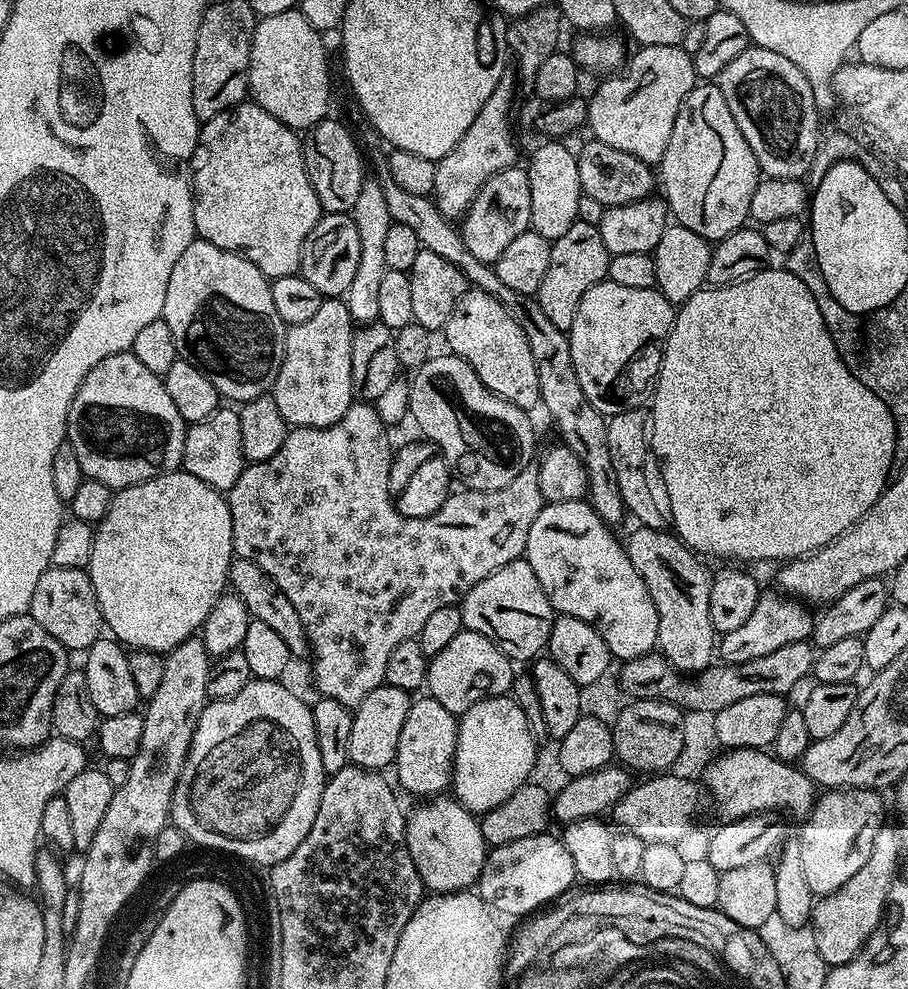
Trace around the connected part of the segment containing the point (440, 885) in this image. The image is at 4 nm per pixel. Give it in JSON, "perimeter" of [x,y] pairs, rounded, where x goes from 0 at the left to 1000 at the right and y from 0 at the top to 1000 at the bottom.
{"perimeter":[[[476,807],[464,817],[450,820],[447,825],[445,842],[452,859],[452,868],[460,880],[464,892],[468,899],[476,904],[488,904],[490,902],[510,902],[519,899],[528,891],[529,881],[533,879],[535,869],[535,854],[531,847],[528,828],[514,817],[508,815],[501,807]]]}

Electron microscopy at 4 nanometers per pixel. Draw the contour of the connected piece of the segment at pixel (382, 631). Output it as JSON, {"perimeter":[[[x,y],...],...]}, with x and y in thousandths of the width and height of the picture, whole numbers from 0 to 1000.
{"perimeter":[[[405,406],[389,407],[387,413],[377,419],[372,427],[358,433],[322,433],[316,438],[309,453],[297,464],[286,468],[274,468],[270,472],[256,494],[249,497],[253,524],[256,525],[256,557],[263,565],[280,568],[291,577],[311,601],[319,605],[324,617],[328,617],[328,625],[333,625],[333,633],[339,642],[339,654],[343,662],[348,662],[344,671],[344,679],[348,683],[348,696],[354,705],[378,712],[388,718],[403,706],[413,696],[423,692],[425,681],[425,665],[430,665],[430,657],[448,647],[461,644],[469,625],[478,621],[478,617],[487,617],[492,611],[506,612],[511,602],[531,584],[544,580],[553,572],[564,566],[577,562],[579,544],[584,540],[584,532],[588,532],[588,524],[599,515],[601,507],[597,504],[597,495],[593,495],[593,479],[589,472],[583,471],[557,491],[543,497],[522,497],[519,495],[499,496],[491,509],[478,520],[467,526],[453,526],[436,516],[435,509],[423,510],[423,469],[419,469],[419,449],[428,445],[425,430],[419,425],[413,412]]]}

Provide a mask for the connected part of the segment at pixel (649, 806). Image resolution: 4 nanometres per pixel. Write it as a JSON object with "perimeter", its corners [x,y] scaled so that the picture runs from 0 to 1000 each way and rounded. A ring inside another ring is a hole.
{"perimeter":[[[722,783],[710,793],[702,792],[678,812],[672,825],[684,833],[691,844],[708,849],[710,853],[742,853],[758,845],[762,837],[762,828],[771,817],[773,797],[765,788],[756,789],[737,783]]]}

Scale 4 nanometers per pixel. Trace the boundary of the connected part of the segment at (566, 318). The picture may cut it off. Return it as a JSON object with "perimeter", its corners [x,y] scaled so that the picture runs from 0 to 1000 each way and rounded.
{"perimeter":[[[643,220],[619,237],[619,241],[607,244],[606,269],[601,269],[601,277],[597,280],[597,289],[593,289],[588,302],[597,309],[597,317],[606,322],[615,334],[626,337],[630,333],[632,317],[637,317],[637,305],[641,305],[645,293],[650,289],[662,287],[670,277],[672,258],[663,243],[663,237],[655,225],[646,226]]]}

